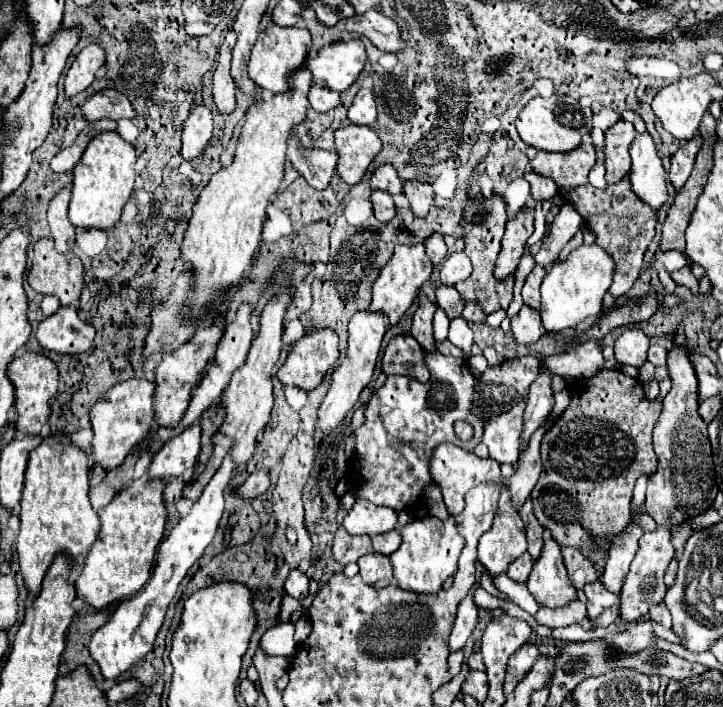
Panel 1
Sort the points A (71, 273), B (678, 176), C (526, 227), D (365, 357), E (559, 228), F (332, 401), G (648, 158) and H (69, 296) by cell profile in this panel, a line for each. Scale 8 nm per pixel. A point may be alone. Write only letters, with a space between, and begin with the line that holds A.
A H
B
C
D F
E
G

